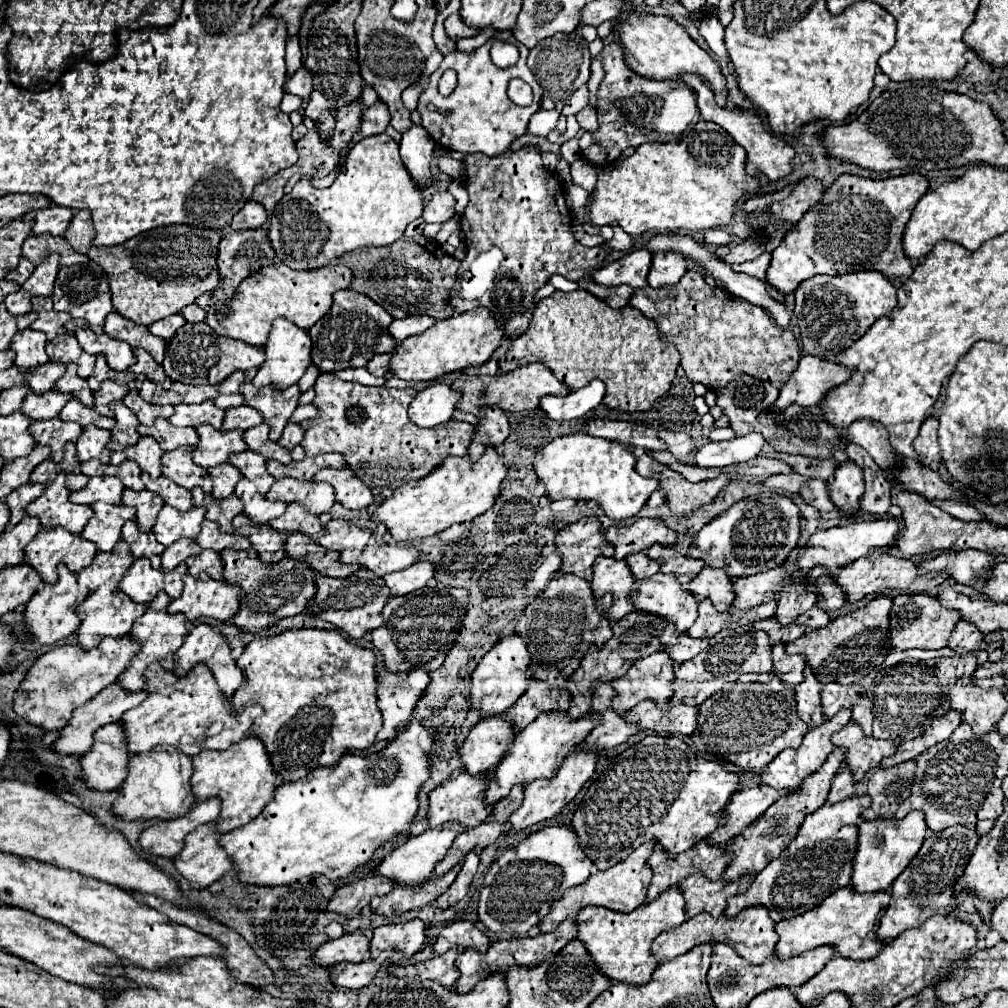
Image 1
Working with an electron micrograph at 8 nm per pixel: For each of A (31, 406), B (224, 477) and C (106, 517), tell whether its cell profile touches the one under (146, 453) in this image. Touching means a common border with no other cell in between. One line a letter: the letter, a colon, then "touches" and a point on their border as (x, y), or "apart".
A: apart
B: apart
C: apart

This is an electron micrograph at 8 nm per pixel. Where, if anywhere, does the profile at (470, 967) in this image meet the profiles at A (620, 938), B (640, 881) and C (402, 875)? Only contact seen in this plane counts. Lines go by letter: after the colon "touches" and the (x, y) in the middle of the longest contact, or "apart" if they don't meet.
A: touches (578, 926)
B: touches (558, 925)
C: apart

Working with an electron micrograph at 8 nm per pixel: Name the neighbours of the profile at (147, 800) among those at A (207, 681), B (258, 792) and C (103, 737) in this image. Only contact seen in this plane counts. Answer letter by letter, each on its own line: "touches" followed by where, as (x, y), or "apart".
A: touches (165, 745)
B: touches (190, 780)
C: touches (128, 773)

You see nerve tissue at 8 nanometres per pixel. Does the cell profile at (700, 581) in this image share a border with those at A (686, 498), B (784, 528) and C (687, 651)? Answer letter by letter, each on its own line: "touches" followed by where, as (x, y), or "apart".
A: apart
B: touches (720, 568)
C: apart

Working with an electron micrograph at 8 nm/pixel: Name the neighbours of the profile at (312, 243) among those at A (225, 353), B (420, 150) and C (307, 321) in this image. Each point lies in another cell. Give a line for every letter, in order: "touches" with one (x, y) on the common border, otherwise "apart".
A: apart
B: touches (408, 169)
C: touches (303, 269)

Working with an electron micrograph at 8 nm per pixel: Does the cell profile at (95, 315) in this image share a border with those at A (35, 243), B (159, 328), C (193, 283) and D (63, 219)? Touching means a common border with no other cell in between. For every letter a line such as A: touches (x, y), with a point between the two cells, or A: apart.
A: touches (75, 263)
B: apart
C: touches (108, 279)
D: apart

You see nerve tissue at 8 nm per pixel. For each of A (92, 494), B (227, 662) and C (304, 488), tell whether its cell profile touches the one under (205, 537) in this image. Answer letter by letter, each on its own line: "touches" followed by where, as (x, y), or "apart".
A: apart
B: apart
C: apart

